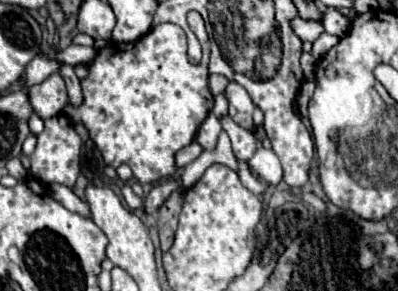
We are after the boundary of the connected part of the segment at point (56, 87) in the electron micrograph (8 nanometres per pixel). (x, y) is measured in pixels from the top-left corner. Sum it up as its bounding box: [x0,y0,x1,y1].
[28,72,68,120]

